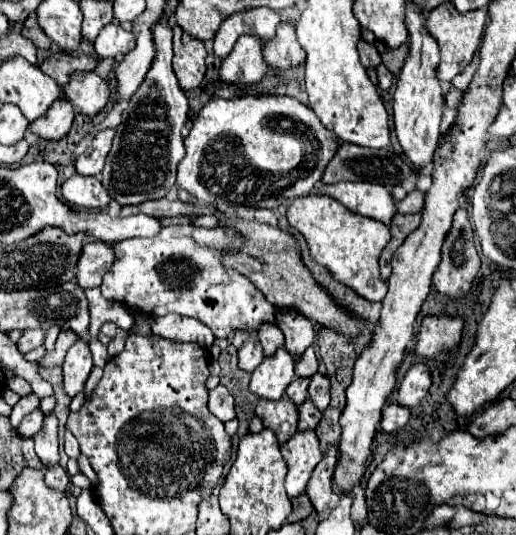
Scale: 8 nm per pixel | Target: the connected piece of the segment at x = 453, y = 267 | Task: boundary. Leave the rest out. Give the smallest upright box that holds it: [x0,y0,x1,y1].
[434,209,480,297]

